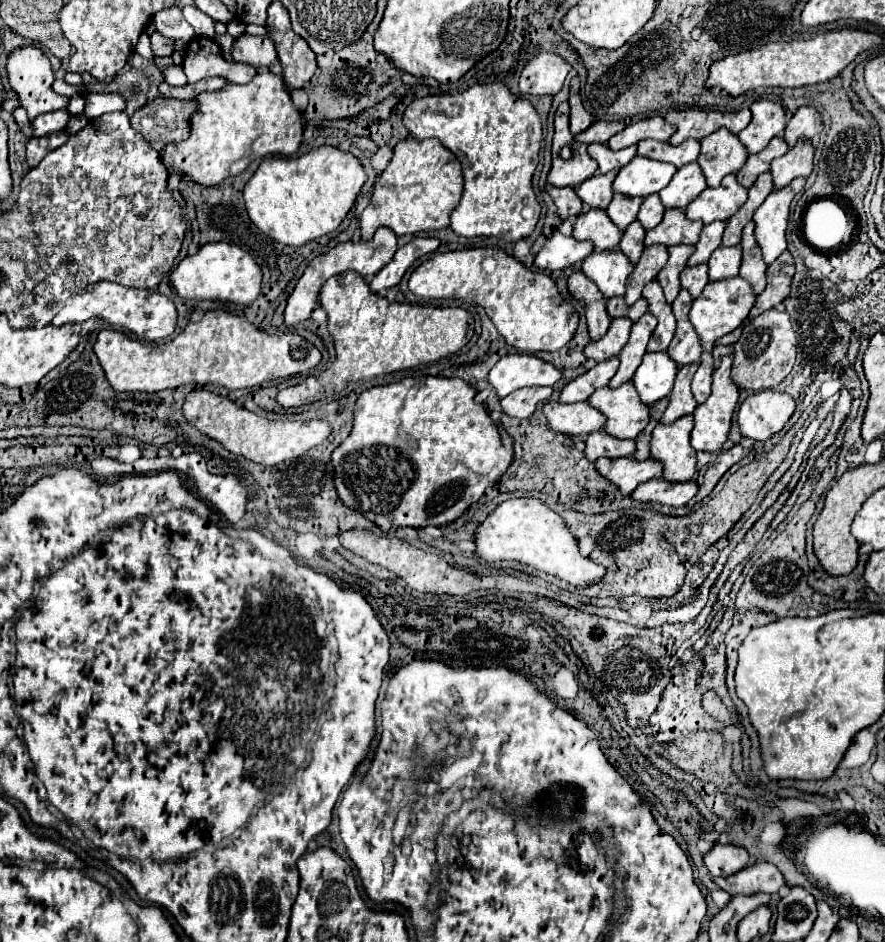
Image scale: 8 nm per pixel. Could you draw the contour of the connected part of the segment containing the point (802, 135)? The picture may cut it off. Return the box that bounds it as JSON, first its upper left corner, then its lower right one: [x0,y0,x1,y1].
[783,106,823,148]

